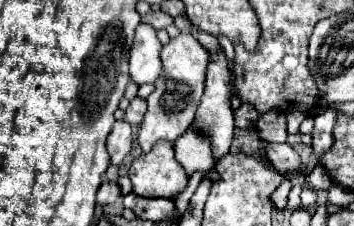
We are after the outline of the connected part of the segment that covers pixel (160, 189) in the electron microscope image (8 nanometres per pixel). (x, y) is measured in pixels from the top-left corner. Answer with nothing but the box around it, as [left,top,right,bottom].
[129,140,189,198]

